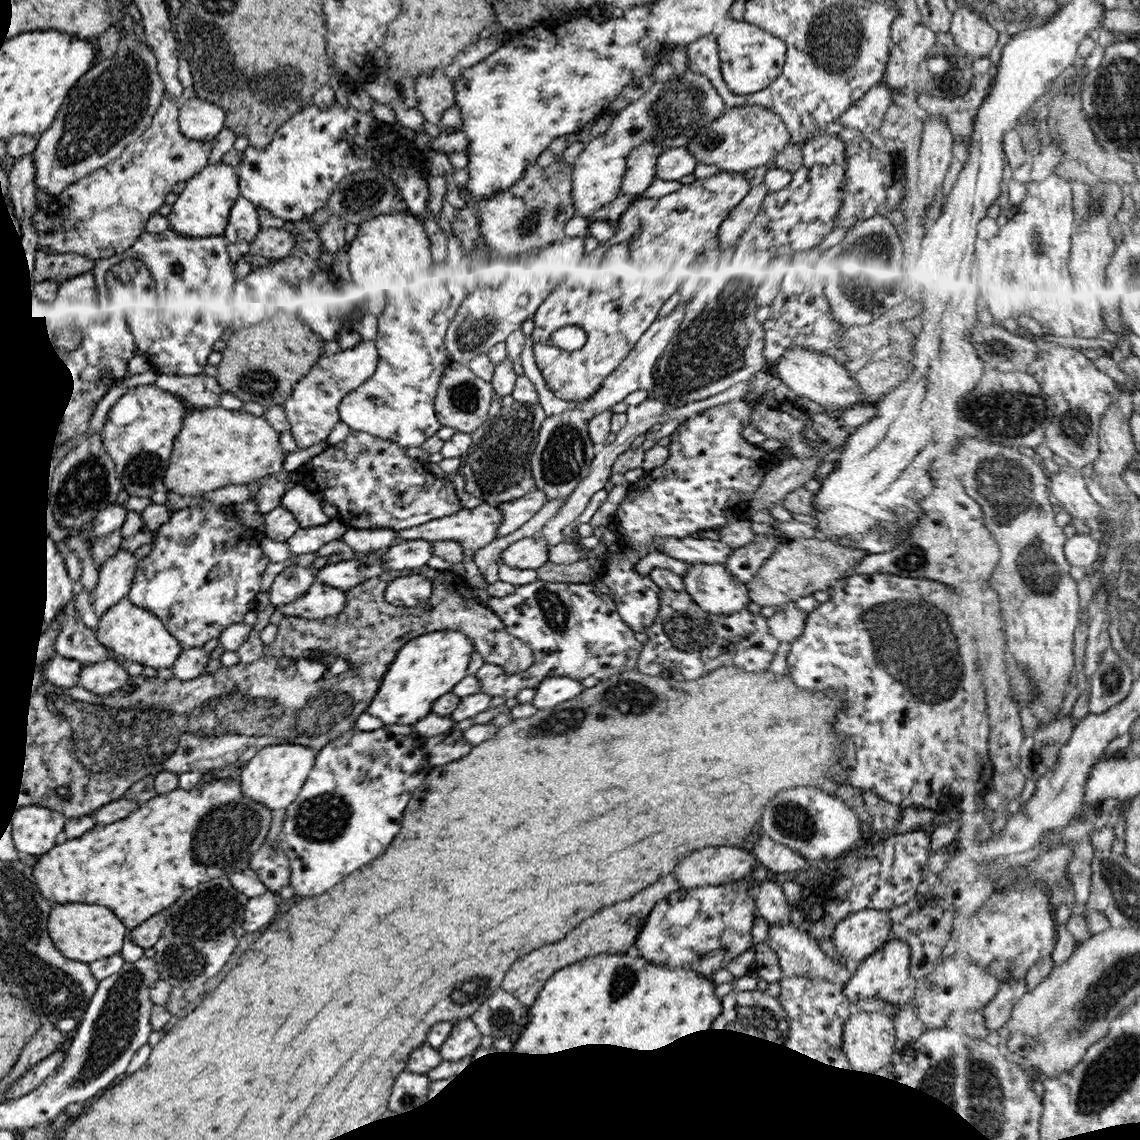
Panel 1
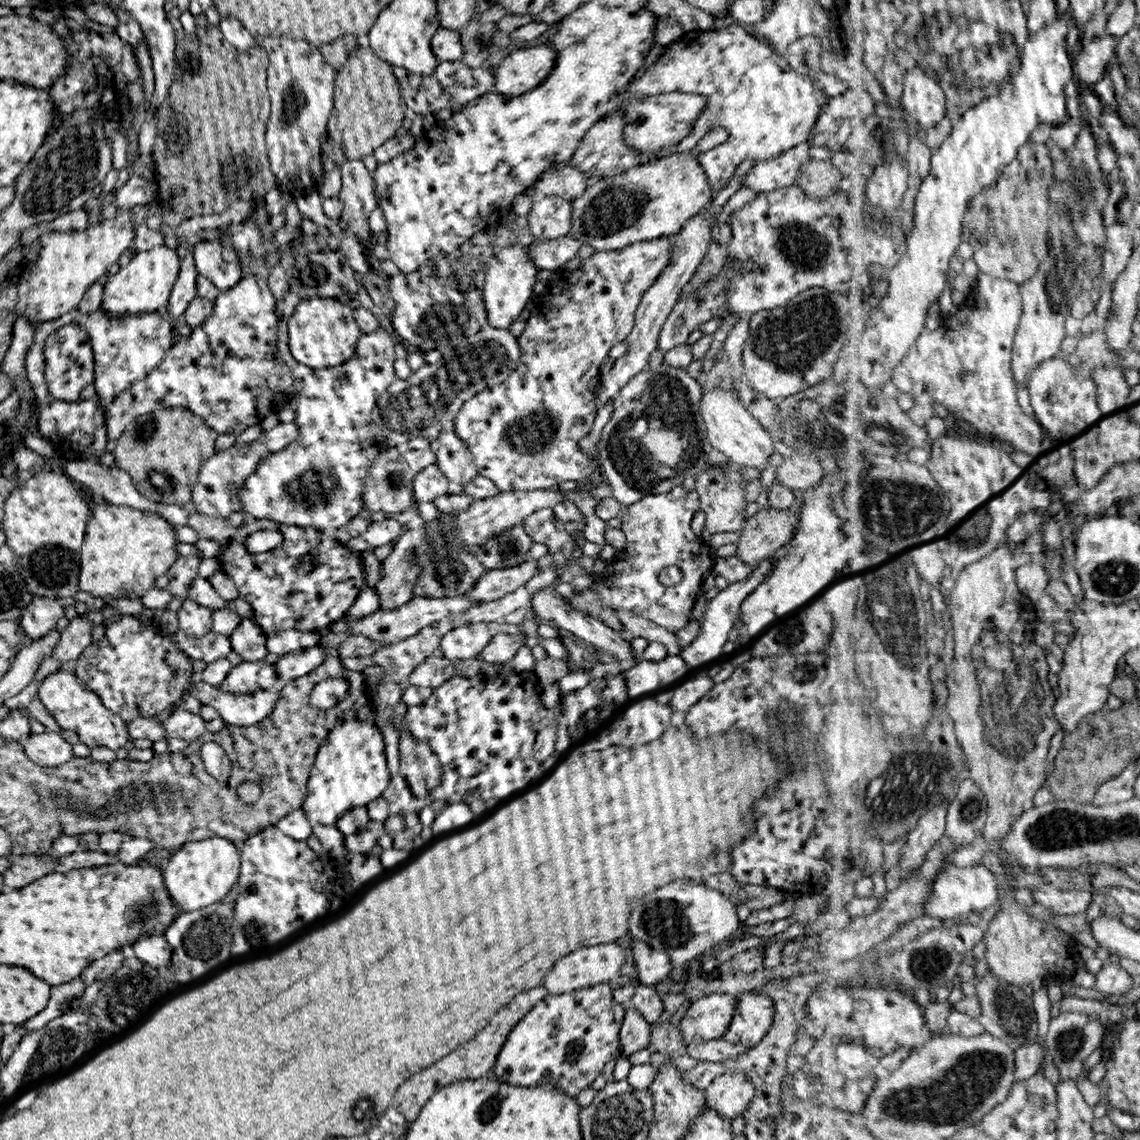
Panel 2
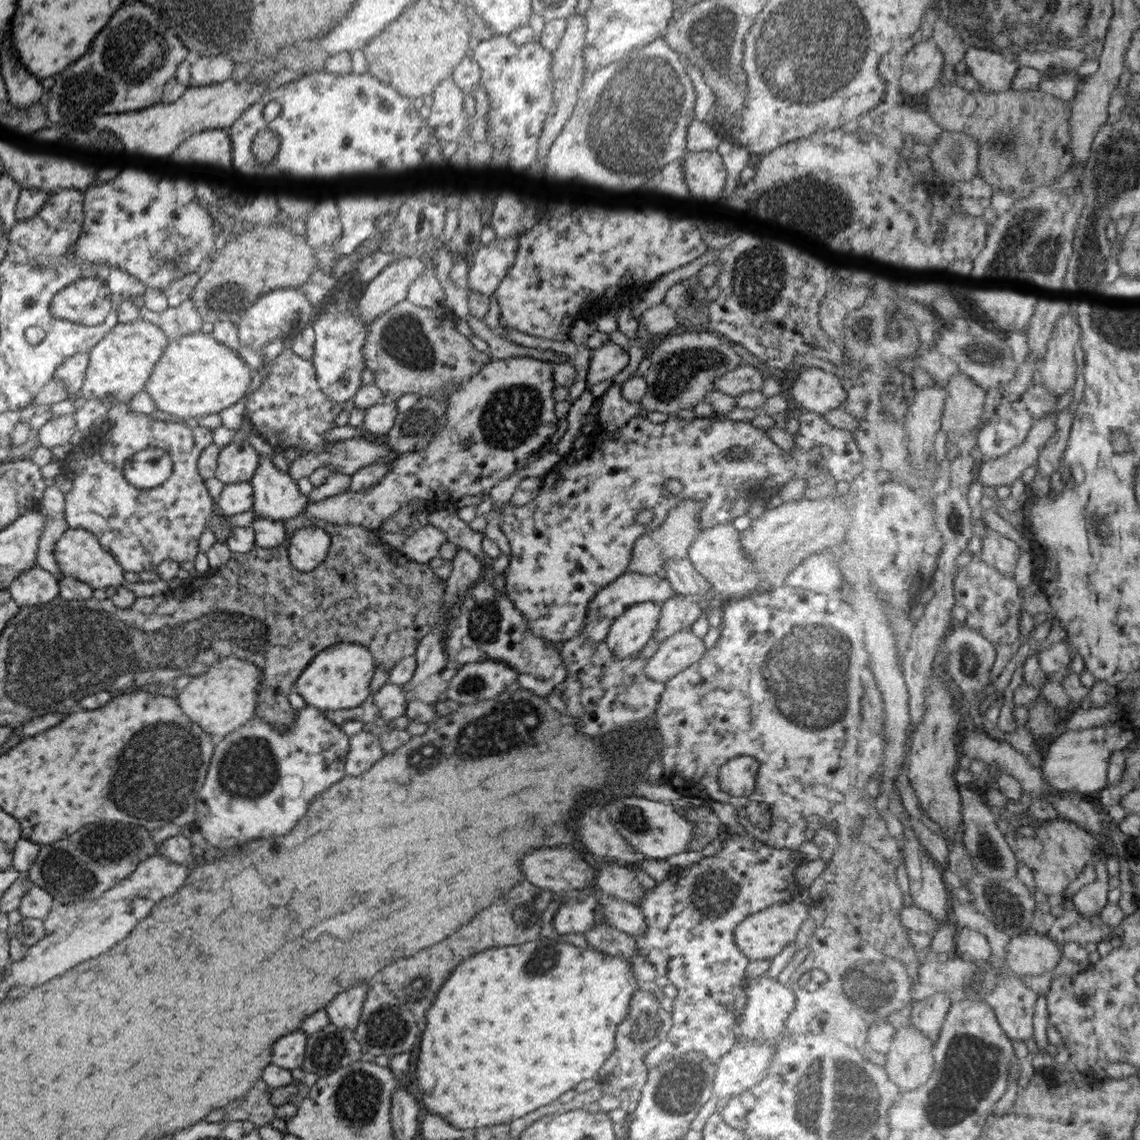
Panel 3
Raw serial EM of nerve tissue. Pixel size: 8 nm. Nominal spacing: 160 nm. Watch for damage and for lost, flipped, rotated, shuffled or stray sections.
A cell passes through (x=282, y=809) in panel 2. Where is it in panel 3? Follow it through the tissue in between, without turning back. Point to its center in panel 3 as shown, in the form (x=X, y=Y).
(x=256, y=607)

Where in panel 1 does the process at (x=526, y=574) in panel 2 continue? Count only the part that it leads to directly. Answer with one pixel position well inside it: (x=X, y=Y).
(x=514, y=515)

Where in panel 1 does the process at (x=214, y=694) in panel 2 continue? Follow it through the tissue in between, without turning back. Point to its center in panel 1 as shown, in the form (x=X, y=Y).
(x=321, y=603)

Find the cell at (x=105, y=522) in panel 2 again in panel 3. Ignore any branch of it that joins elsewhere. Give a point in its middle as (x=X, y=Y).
(x=194, y=376)

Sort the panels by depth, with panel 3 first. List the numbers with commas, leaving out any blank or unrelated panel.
3, 1, 2

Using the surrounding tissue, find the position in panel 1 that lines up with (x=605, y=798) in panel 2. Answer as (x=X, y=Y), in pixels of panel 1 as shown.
(x=730, y=701)

